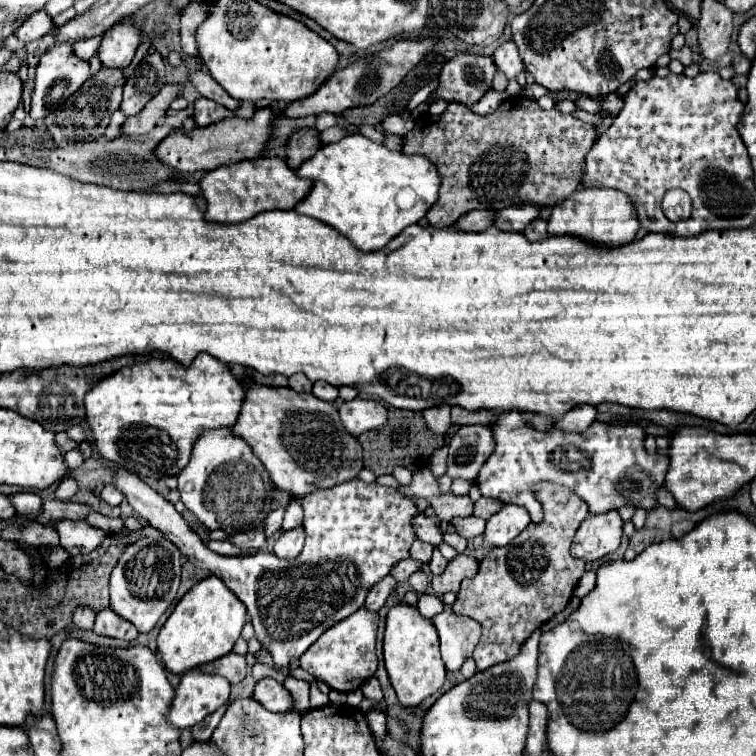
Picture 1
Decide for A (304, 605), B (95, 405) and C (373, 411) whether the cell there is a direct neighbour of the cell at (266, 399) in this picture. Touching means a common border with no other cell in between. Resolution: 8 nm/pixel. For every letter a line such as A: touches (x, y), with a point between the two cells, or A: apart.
A: touches (328, 488)
B: touches (241, 406)
C: touches (344, 424)

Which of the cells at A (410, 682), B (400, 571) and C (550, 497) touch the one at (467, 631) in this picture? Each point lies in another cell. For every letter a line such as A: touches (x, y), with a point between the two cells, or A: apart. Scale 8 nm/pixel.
A: touches (439, 645)
B: apart
C: touches (475, 621)

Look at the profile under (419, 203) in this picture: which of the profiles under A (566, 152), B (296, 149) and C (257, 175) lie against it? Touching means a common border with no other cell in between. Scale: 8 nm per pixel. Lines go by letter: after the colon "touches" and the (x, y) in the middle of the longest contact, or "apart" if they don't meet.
A: touches (437, 171)
B: touches (310, 157)
C: touches (308, 191)

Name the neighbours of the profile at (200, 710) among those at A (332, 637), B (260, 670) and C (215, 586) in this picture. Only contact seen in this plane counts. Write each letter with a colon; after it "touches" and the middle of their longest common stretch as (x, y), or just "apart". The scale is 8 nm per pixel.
A: apart
B: apart
C: touches (190, 669)

